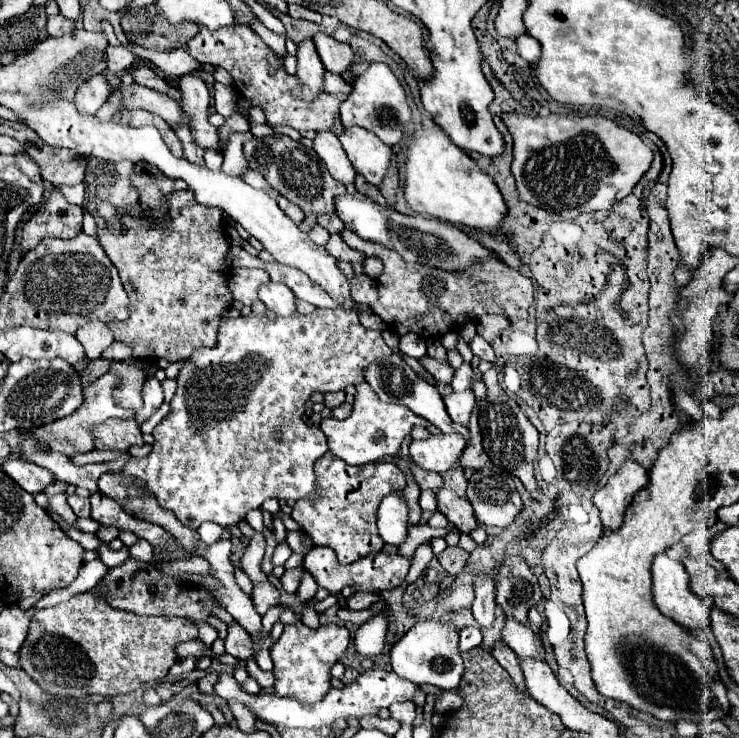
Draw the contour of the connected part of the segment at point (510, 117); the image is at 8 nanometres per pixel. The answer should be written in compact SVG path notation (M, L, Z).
M502 114L502 122L514 138L514 160L512 174L520 198L532 206L544 208L546 212L560 214L562 218L574 220L584 212L610 210L616 202L626 198L638 180L648 172L652 164L652 150L642 142L640 136L632 134L624 126L604 116L566 116L550 114L546 118L532 118L526 114Z

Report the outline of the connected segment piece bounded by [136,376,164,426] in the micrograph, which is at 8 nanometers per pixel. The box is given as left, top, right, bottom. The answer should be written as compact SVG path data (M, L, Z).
M152 376L146 380L144 388L142 388L142 400L144 400L144 406L136 412L136 422L138 426L142 426L158 408L160 404L164 402L164 396L162 396L162 386L160 382Z

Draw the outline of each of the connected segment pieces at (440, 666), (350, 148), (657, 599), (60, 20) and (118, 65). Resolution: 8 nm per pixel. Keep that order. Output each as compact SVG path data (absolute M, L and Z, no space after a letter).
M430 618L418 620L404 634L404 638L394 644L394 648L390 650L390 660L398 676L414 684L432 684L440 690L458 690L462 674L466 672L466 666L458 650L458 630L450 624Z
M360 126L344 128L338 140L342 142L354 170L362 174L370 184L378 186L388 170L388 162L392 156L390 146L386 146L376 134Z
M658 554L652 560L652 598L656 608L664 616L672 618L684 628L700 628L708 624L708 612L712 608L712 600L694 596L694 592L690 592L688 588L688 574L684 570L684 564L670 560L666 554Z
M62 14L56 16L48 16L48 34L50 36L62 36L66 32L74 30L74 22L66 20Z
M108 46L106 56L108 56L108 66L112 72L126 72L136 68L138 64L138 58L124 46Z

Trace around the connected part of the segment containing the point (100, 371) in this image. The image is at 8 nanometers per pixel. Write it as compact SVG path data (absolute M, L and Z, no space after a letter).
M98 358L91 361L88 365L88 374L86 376L84 376L82 373L80 374L82 386L85 387L89 382L94 382L100 376L106 374L110 364L112 364L112 362L110 362L110 360L106 360L106 358Z

